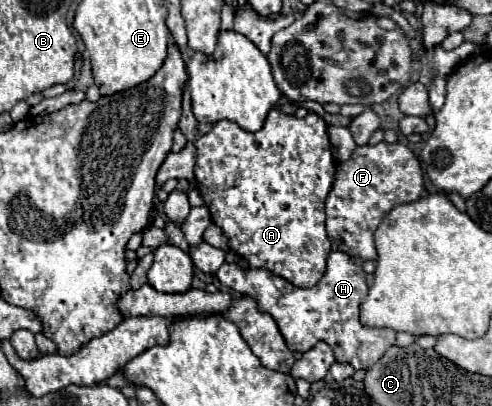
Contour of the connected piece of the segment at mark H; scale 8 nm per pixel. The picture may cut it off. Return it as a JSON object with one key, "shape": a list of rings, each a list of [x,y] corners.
{"shape":[[[333,251],[329,255],[323,279],[311,289],[299,289],[267,269],[241,269],[237,263],[223,263],[215,275],[235,293],[253,297],[259,309],[275,319],[291,351],[305,353],[313,349],[317,341],[325,341],[333,349],[337,361],[345,361],[353,369],[371,369],[385,351],[395,345],[393,329],[367,327],[359,321],[359,305],[367,297],[365,271],[343,251]]]}

